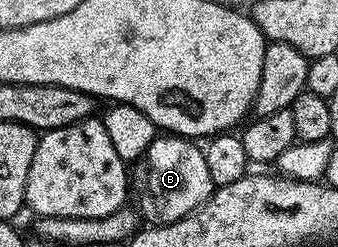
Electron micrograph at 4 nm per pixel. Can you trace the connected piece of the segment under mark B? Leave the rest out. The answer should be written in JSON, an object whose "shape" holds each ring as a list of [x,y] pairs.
{"shape":[[[171,134],[157,135],[156,141],[144,151],[139,160],[135,161],[134,171],[130,176],[130,184],[134,189],[134,200],[136,196],[137,205],[135,204],[135,207],[138,209],[139,219],[148,226],[173,224],[186,218],[204,205],[214,191],[210,170],[206,166],[203,147],[191,139]]]}

